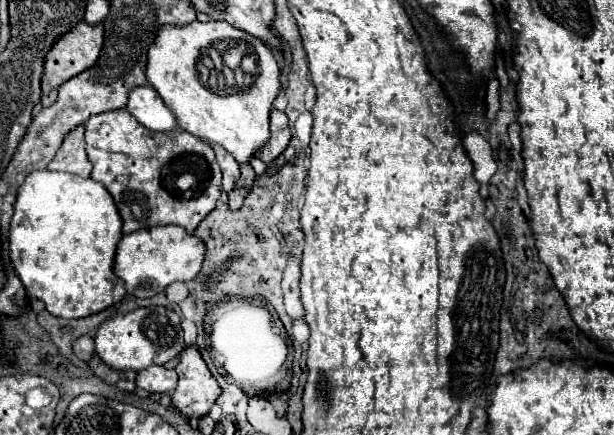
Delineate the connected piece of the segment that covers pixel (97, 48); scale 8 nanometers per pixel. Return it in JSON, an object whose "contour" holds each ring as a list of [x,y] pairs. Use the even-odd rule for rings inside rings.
{"contour":[[[79,21],[45,57],[41,91],[47,95],[51,89],[57,89],[71,77],[95,65],[103,47],[103,25],[89,25]]]}

